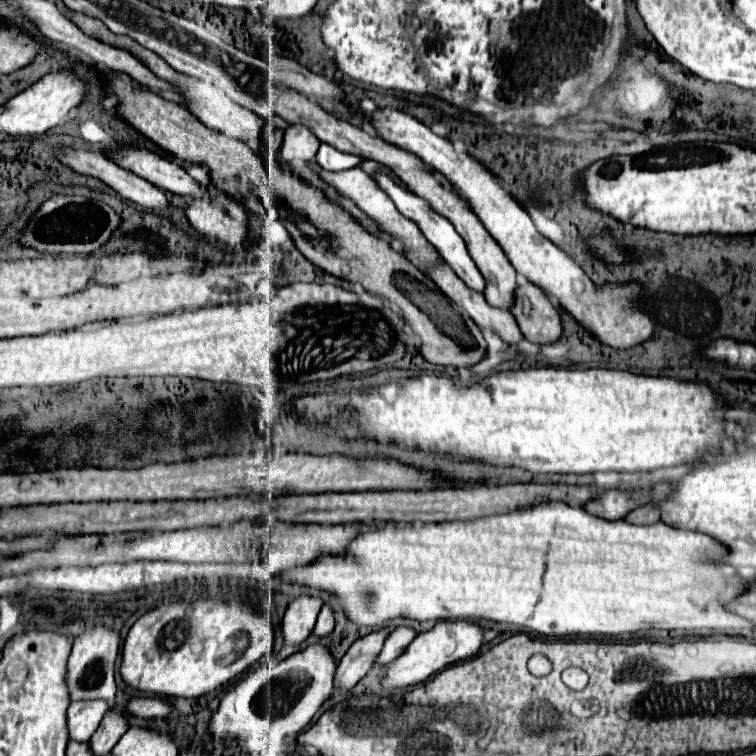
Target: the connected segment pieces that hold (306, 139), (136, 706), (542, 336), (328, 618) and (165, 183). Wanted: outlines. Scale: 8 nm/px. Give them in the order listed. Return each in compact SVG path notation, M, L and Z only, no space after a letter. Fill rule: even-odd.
M292 125L284 131L284 141L282 141L280 155L288 163L294 161L294 159L312 161L318 147L320 147L320 141L316 139L316 135L308 127Z
M140 697L132 699L126 705L128 715L132 717L142 717L142 719L154 719L154 717L166 717L170 713L170 705L164 699L154 699L154 697Z
M534 283L520 285L514 291L510 313L514 315L524 339L534 345L554 343L562 333L562 321L548 297Z
M324 605L322 611L320 611L320 615L318 615L316 627L314 627L314 635L316 635L318 639L322 639L322 637L326 637L328 633L332 633L332 629L334 629L334 615L332 615L330 607Z
M116 149L110 159L120 167L140 175L142 179L154 183L156 187L172 191L180 197L204 199L210 195L208 189L202 187L196 179L192 179L180 165L146 149Z

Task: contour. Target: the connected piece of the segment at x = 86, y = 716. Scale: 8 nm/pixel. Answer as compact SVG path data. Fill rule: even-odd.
M102 699L96 701L76 701L66 711L66 725L70 741L88 743L92 733L98 729L108 705Z

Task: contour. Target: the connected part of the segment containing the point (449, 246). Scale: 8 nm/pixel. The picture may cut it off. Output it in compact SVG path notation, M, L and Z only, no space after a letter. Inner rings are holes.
M376 169L374 173L372 173L372 179L376 179L376 183L378 183L378 187L394 201L394 205L396 205L396 209L404 215L404 217L408 217L408 219L412 219L416 225L418 225L418 229L422 231L422 235L432 243L432 247L440 253L440 255L444 255L444 259L448 259L448 263L452 265L452 269L458 273L458 277L460 279L464 279L464 283L468 285L468 287L472 287L472 289L476 289L476 291L484 291L484 277L480 275L480 271L478 271L478 267L476 267L476 263L472 261L472 257L468 255L468 249L466 249L466 243L464 243L464 239L456 233L456 229L454 229L454 225L446 219L446 217L442 217L426 199L422 199L422 197L418 197L418 195L414 195L412 191L408 191L408 189L404 189L404 187L400 187L386 171L382 171L382 169Z

